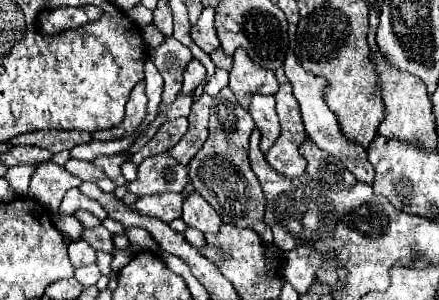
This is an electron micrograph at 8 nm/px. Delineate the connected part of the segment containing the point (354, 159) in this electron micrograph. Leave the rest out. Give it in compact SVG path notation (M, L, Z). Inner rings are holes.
M287 56L287 58L285 58L283 70L285 70L285 76L287 76L287 80L289 80L291 86L293 86L293 94L295 94L295 98L297 98L299 106L301 106L303 124L305 124L305 130L307 130L309 138L311 138L321 150L325 150L325 152L329 152L331 156L335 156L337 160L341 160L341 162L345 164L345 168L347 168L351 174L355 174L357 180L371 184L371 182L373 182L373 166L371 166L371 162L367 160L365 148L359 146L359 144L355 144L355 142L349 142L349 140L341 134L335 114L333 114L333 112L327 108L327 104L323 102L323 88L325 88L327 82L325 82L323 78L317 78L317 76L305 72L305 70L301 68L301 64L297 62L295 56Z

